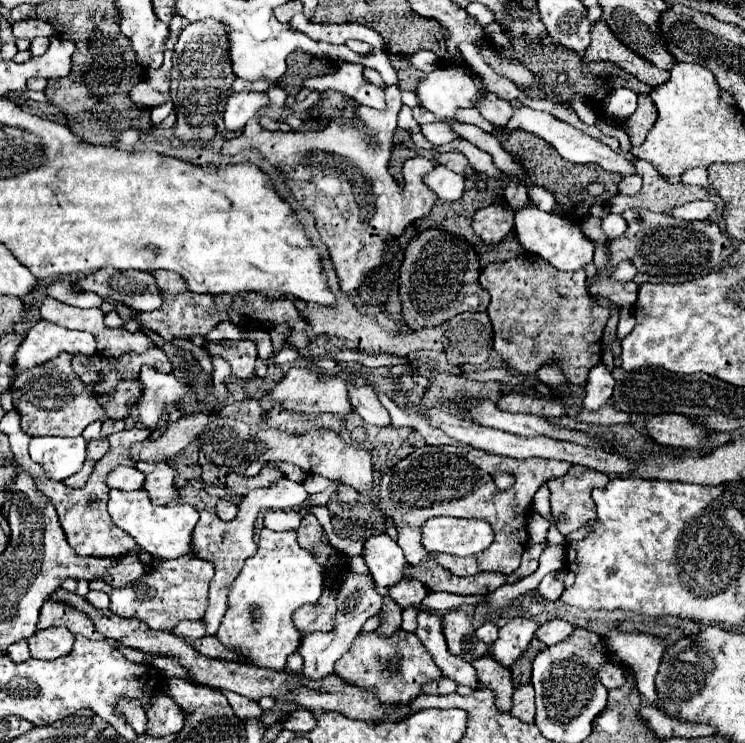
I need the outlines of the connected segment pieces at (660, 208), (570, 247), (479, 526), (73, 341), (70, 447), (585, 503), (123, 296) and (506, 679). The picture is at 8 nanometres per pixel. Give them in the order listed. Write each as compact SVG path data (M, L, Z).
M638 159L635 167L642 177L641 192L626 196L617 194L608 201L609 210L615 214L622 214L627 208L645 208L652 212L667 212L675 206L695 202L695 200L713 200L717 205L723 205L724 201L719 196L707 196L707 192L701 186L687 186L683 182L679 184L667 184L663 176L646 160Z
M527 206L515 212L515 232L527 252L545 258L559 270L581 270L593 260L593 244L583 236L581 228L561 216L543 212L535 206Z
M429 518L421 528L421 542L429 552L473 556L493 542L493 528L485 520Z
M39 320L21 346L15 352L15 370L17 376L33 366L45 364L47 360L53 360L53 356L59 356L61 352L83 352L83 354L93 354L97 352L95 348L95 336L89 332L79 332L79 330L67 330L63 326L51 324L47 320Z
M83 436L31 438L29 454L31 454L33 462L43 466L47 478L65 480L67 476L81 470L85 456L87 456L87 444L85 444Z
M571 466L571 470L565 476L547 482L549 492L551 492L551 516L557 524L557 530L564 537L579 530L579 528L583 528L583 526L587 526L589 522L597 518L597 508L591 500L591 490L593 488L603 488L607 482L609 482L609 478L605 474L583 468L583 466Z
M101 268L79 278L73 288L79 292L95 292L113 304L125 304L135 310L155 310L163 304L163 294L155 286L155 278L147 272Z
M483 656L483 658L475 660L473 668L477 672L477 680L479 680L481 688L489 688L495 692L495 706L501 712L509 712L511 694L513 694L513 682L511 682L509 668L503 668L491 656Z

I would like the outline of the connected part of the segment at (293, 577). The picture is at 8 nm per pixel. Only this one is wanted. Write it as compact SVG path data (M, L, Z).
M263 528L259 532L257 552L245 562L243 570L231 584L231 590L227 596L227 612L221 620L217 638L229 648L233 646L237 652L249 658L251 664L255 666L263 666L271 670L285 670L285 658L299 648L299 632L291 624L291 614L299 606L307 602L315 604L319 600L321 582L323 582L323 576L321 576L315 556L297 544L295 532L273 532L273 530Z

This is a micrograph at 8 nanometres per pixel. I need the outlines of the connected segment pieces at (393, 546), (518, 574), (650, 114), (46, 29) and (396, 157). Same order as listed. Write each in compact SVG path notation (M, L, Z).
M381 532L381 534L375 534L375 536L371 536L367 542L365 542L365 546L363 546L363 558L365 558L365 562L367 562L367 566L369 566L369 570L371 570L371 574L373 574L373 580L379 584L379 586L393 586L393 584L397 584L399 580L403 580L405 578L405 568L407 568L407 560L403 558L403 550L397 546L397 542L395 540L391 540L385 532Z
M533 544L533 546L527 546L525 552L523 552L523 556L521 556L521 566L519 566L513 574L507 576L507 584L519 582L521 578L533 574L533 572L537 570L537 562L539 562L539 556L541 556L541 552L543 552L545 546L547 546L547 544Z
M645 94L639 96L639 108L625 124L633 146L643 144L643 140L647 138L647 132L653 128L655 120L657 120L657 112L655 112L653 100L649 96L645 96Z
M25 20L25 22L13 24L13 34L15 34L15 38L33 40L37 36L53 36L55 32L51 26L43 26L41 20Z
M395 146L391 150L391 160L389 160L389 172L393 174L393 178L397 182L401 182L401 168L403 168L403 162L407 158L411 158L415 154L415 150L411 150L409 146Z

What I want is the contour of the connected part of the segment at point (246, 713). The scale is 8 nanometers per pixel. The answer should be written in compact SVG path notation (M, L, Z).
M232 691L225 692L225 695L236 716L243 721L259 718L264 712L257 701L250 700Z

